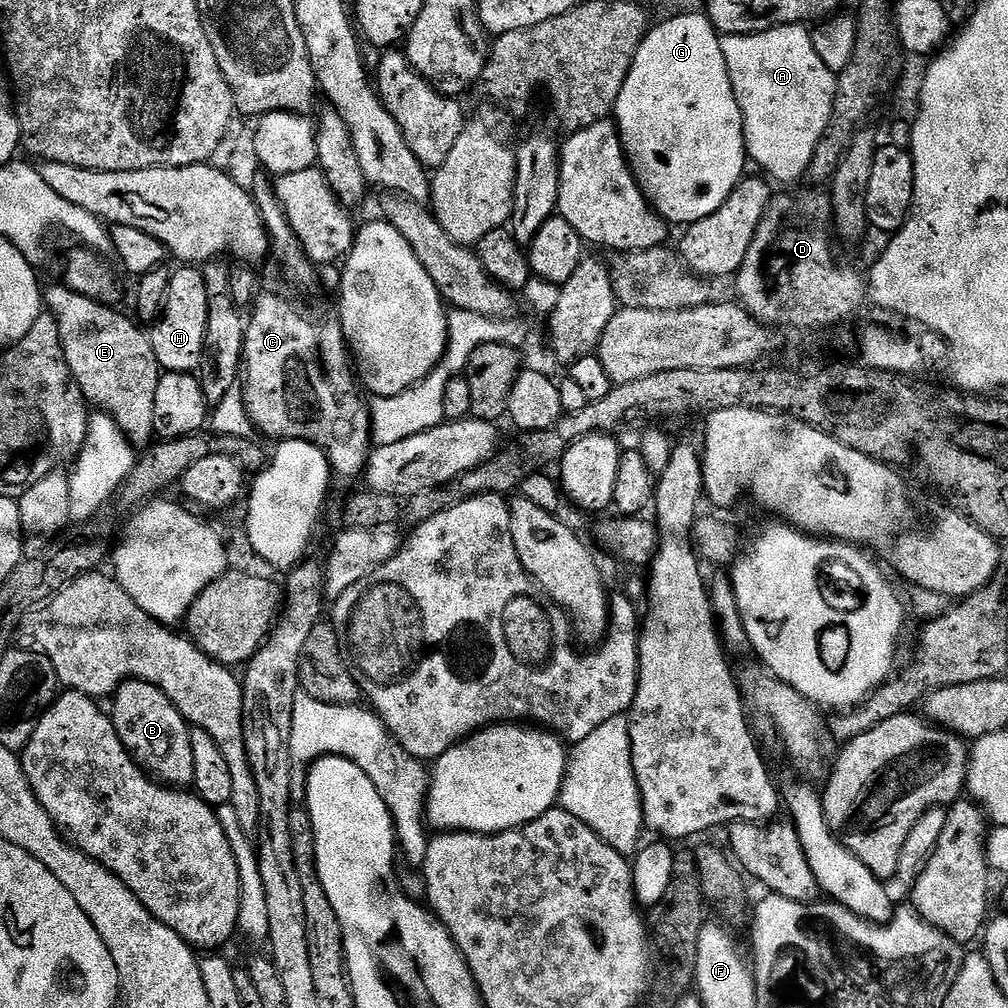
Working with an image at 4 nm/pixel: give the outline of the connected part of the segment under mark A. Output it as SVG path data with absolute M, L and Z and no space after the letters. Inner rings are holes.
M803 23L777 24L765 32L751 32L745 36L721 35L720 45L722 58L726 58L726 70L730 74L732 89L742 110L747 159L765 168L773 181L781 180L784 186L795 185L792 183L807 173L814 150L832 120L837 73L828 68L822 58L818 58L811 31Z

